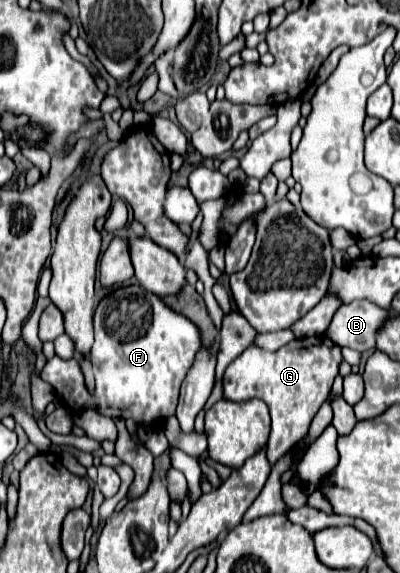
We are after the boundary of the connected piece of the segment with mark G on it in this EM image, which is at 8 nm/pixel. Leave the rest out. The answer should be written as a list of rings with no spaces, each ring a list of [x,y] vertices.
[[[313,336],[293,340],[275,352],[253,344],[227,366],[223,374],[223,398],[233,402],[259,398],[271,410],[271,438],[267,444],[267,460],[271,466],[293,450],[303,436],[307,436],[313,416],[331,392],[341,360],[343,356],[337,344],[325,336]]]

